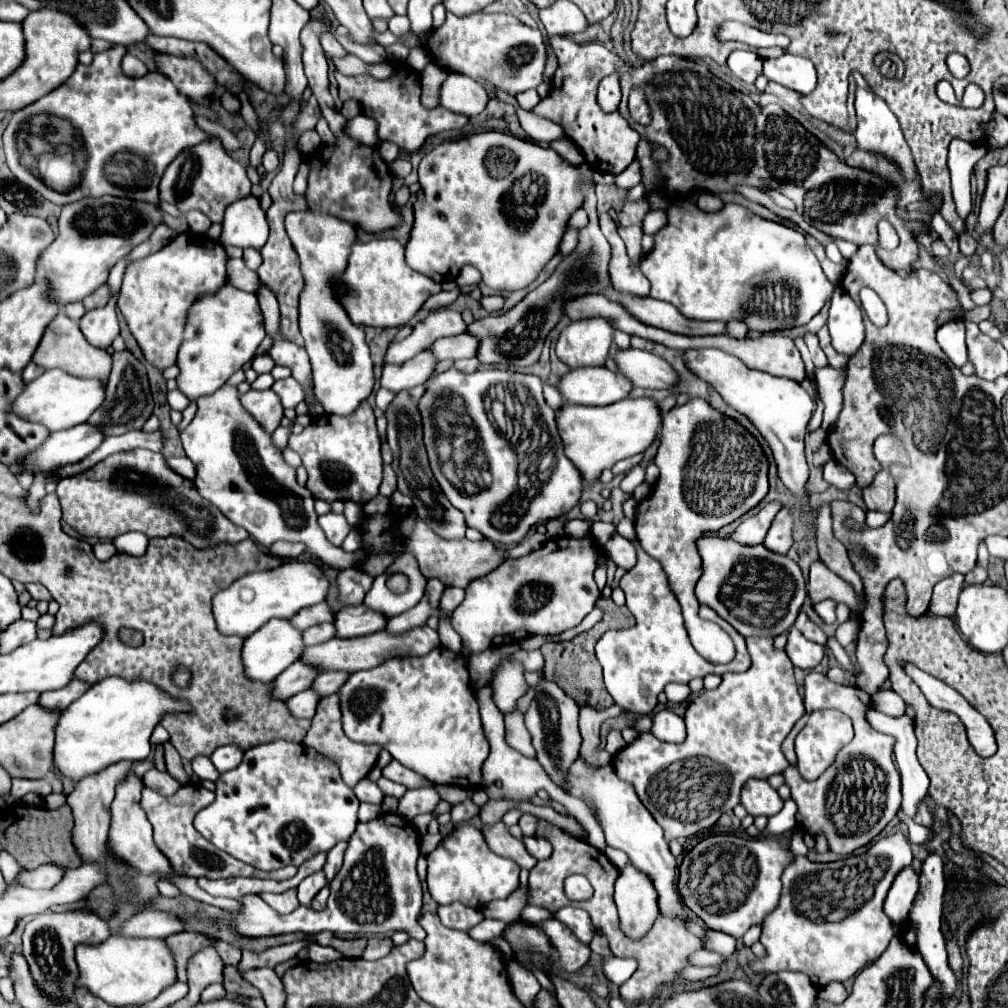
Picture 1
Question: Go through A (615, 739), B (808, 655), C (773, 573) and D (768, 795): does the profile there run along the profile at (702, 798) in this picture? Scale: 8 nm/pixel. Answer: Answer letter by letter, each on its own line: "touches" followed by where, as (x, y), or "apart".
A: touches (621, 750)
B: touches (788, 657)
C: touches (759, 636)
D: touches (745, 783)

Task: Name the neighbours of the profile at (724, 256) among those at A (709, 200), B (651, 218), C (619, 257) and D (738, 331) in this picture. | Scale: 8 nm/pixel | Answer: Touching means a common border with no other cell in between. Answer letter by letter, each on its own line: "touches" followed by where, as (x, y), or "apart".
A: touches (708, 210)
B: touches (665, 224)
C: touches (645, 277)
D: touches (746, 322)

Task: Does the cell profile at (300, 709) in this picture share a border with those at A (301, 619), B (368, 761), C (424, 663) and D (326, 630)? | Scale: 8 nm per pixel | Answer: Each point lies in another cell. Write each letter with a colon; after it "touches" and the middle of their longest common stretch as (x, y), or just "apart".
A: apart
B: touches (317, 707)
C: apart
D: apart

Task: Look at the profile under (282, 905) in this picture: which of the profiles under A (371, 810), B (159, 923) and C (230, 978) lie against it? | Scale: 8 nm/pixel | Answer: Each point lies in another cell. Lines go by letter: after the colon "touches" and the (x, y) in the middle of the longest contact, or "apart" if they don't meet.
A: apart
B: apart
C: apart

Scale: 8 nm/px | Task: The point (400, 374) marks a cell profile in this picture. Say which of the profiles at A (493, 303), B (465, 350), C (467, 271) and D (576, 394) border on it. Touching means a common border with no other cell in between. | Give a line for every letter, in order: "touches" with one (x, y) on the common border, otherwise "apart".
A: apart
B: touches (434, 355)
C: apart
D: apart

